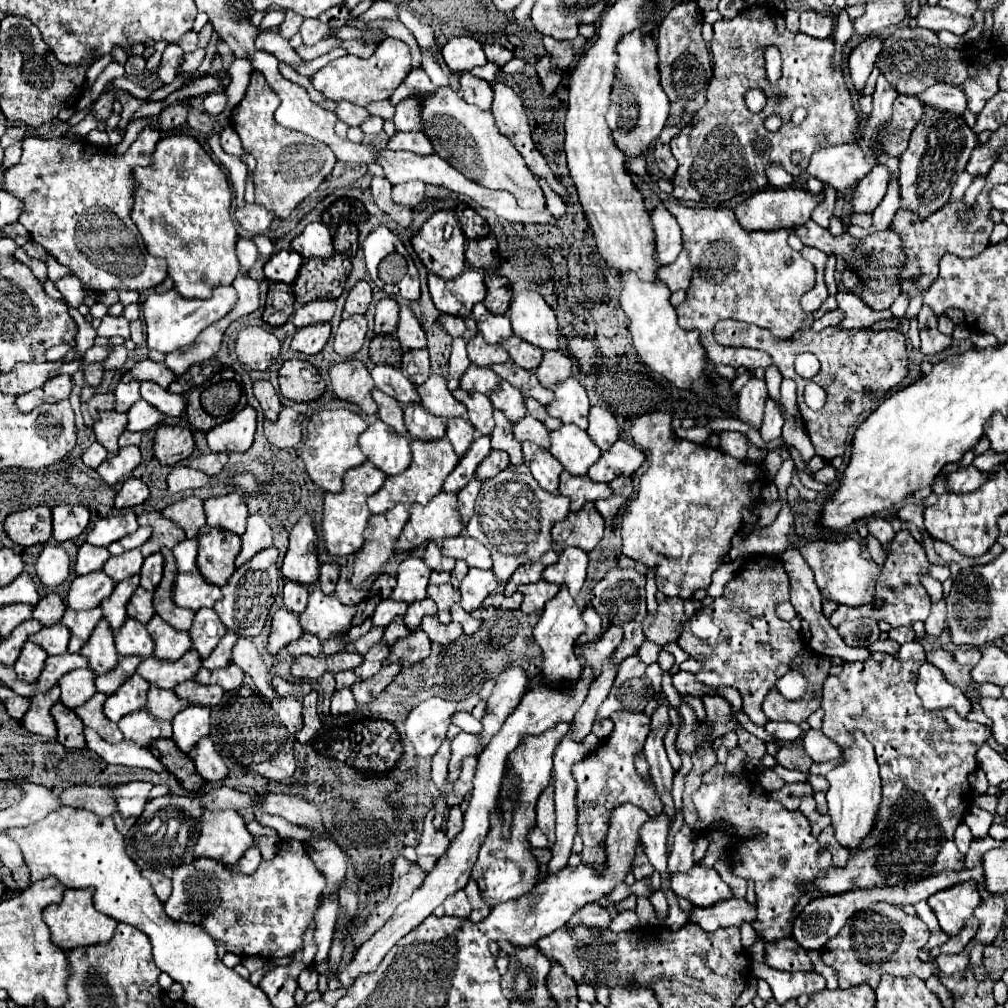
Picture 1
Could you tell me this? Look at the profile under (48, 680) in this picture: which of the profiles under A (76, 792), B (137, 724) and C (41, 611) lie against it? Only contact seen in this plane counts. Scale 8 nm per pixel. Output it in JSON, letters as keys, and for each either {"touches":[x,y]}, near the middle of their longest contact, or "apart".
{"A":"apart","B":"apart","C":"apart"}

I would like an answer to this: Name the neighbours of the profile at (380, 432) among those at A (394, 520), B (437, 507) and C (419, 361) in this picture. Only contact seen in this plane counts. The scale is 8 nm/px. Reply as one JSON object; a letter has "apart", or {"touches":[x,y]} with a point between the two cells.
{"A":"apart","B":"apart","C":"apart"}

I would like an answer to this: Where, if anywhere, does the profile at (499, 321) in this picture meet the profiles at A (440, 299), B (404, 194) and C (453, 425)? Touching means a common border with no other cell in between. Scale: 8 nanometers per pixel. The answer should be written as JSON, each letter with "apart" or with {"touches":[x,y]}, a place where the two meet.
{"A":{"touches":[473,306]},"B":"apart","C":"apart"}

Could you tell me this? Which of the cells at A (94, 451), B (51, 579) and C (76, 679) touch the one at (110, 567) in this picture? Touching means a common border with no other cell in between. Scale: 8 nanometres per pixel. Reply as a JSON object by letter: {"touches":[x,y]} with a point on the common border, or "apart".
{"A":"apart","B":"apart","C":"apart"}

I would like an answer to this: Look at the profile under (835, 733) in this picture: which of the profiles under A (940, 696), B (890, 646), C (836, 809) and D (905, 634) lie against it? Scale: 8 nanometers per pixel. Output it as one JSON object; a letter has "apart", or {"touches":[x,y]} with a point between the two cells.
{"A":{"touches":[929,708]},"B":{"touches":[887,652]},"C":{"touches":[879,776]},"D":{"touches":[906,642]}}

